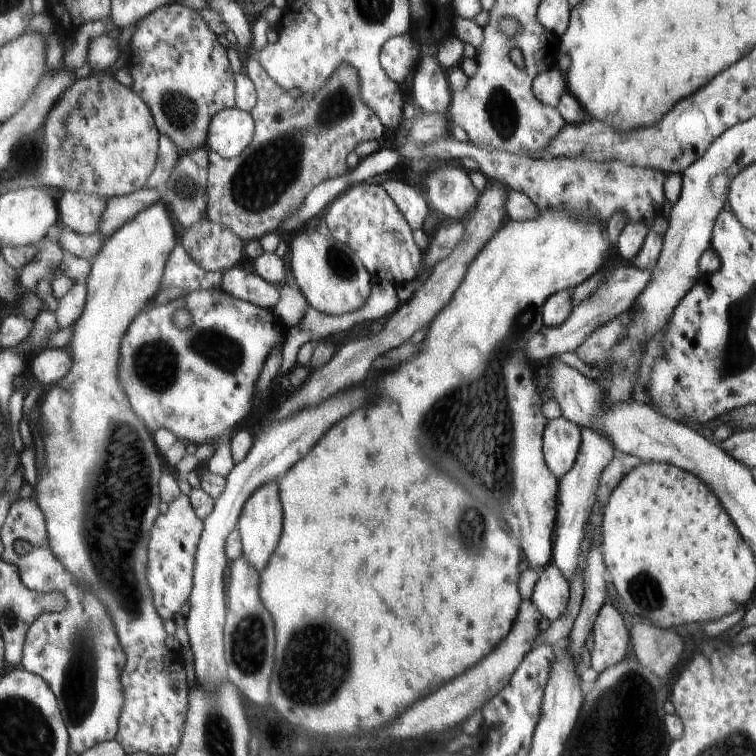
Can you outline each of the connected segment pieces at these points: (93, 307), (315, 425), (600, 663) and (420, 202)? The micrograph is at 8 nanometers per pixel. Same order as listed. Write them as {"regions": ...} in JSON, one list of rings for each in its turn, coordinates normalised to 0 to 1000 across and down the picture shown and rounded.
{"regions":[[[[216,265],[209,267],[209,270],[204,270],[204,272],[198,272],[196,278],[185,280],[175,294],[161,299],[149,313],[140,317],[135,335],[130,339],[127,347],[123,348],[122,362],[116,370],[119,394],[116,394],[114,413],[108,415],[108,421],[99,429],[95,451],[89,458],[98,474],[95,492],[89,495],[77,508],[73,508],[71,513],[66,516],[66,521],[57,528],[58,534],[54,530],[54,536],[52,536],[52,549],[56,550],[56,561],[58,561],[58,569],[54,573],[60,586],[61,615],[53,622],[50,628],[48,660],[53,665],[56,675],[58,675],[58,680],[62,681],[62,694],[70,729],[79,737],[85,749],[89,749],[90,754],[97,757],[99,766],[107,776],[124,782],[142,799],[153,821],[159,847],[163,849],[164,860],[169,866],[168,884],[163,889],[163,906],[168,915],[168,937],[160,950],[160,962],[155,978],[159,980],[159,984],[164,985],[171,999],[187,995],[208,999],[235,997],[238,988],[242,985],[243,970],[247,968],[247,950],[250,946],[251,922],[249,913],[251,910],[249,910],[249,892],[246,892],[246,881],[243,881],[246,877],[245,870],[238,861],[230,861],[222,857],[222,852],[220,852],[222,836],[220,836],[220,828],[217,828],[217,819],[206,804],[205,788],[196,767],[197,720],[204,694],[214,680],[212,677],[212,672],[214,672],[212,667],[214,667],[214,663],[217,664],[212,638],[212,635],[216,635],[217,606],[212,603],[212,595],[209,595],[209,590],[204,585],[193,558],[180,548],[173,526],[167,521],[167,516],[164,516],[164,511],[159,505],[157,496],[163,476],[164,447],[168,444],[168,439],[173,435],[180,421],[185,418],[185,414],[196,410],[202,403],[208,390],[216,381],[222,347],[226,345],[230,331],[239,320],[239,308],[241,304],[231,291],[225,272]]],[[[468,511],[437,524],[421,537],[397,542],[376,558],[354,558],[341,573],[336,593],[320,611],[312,614],[298,632],[294,656],[284,661],[280,680],[271,688],[269,714],[263,720],[262,743],[259,743],[258,779],[255,780],[247,817],[247,829],[253,844],[253,860],[258,869],[259,899],[270,913],[282,914],[299,899],[299,852],[294,852],[294,831],[300,820],[300,786],[296,786],[296,754],[302,749],[300,733],[296,733],[296,717],[313,700],[323,669],[332,656],[354,638],[366,638],[405,601],[418,585],[438,569],[447,557],[452,557],[468,542],[479,537],[484,519],[476,511]]],[[[802,792],[783,833],[783,881],[791,893],[824,876],[835,851],[832,835],[817,807]]],[[[516,238],[505,242],[509,254],[521,266],[524,274],[534,290],[540,294],[545,306],[556,304],[561,299],[561,291],[569,282],[565,261],[554,251],[530,241],[529,238]]]]}

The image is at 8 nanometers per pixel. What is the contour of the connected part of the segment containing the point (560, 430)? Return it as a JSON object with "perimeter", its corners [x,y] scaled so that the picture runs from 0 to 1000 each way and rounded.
{"perimeter":[[[743,549],[730,554],[718,573],[718,604],[730,627],[742,634],[754,624],[766,603],[770,566]]]}

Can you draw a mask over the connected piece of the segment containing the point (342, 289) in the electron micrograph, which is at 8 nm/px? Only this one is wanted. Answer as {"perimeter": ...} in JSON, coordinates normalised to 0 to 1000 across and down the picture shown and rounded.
{"perimeter":[[[430,302],[405,308],[390,307],[382,333],[382,362],[415,410],[434,417],[466,414],[485,399],[493,382],[491,362],[464,327],[444,317]]]}

